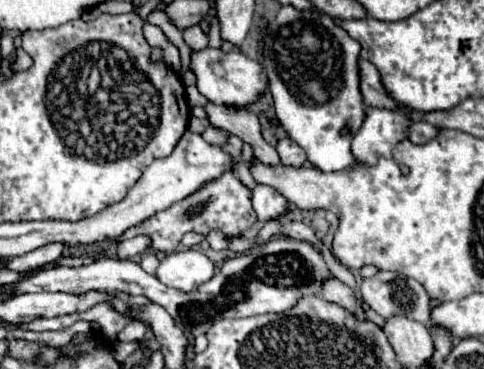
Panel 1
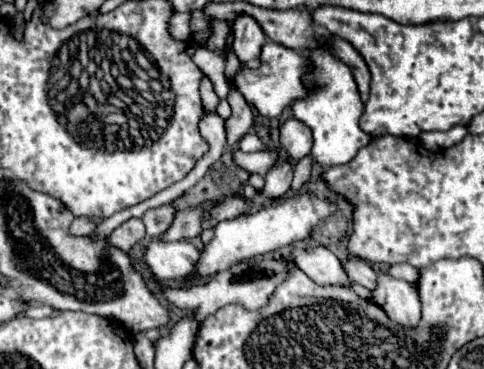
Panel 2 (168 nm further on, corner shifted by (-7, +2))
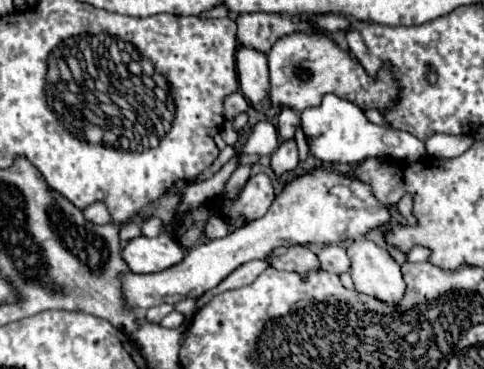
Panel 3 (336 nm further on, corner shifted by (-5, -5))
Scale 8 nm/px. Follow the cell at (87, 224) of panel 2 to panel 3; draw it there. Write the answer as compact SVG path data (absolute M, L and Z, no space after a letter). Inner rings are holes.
M100 201L88 205L88 207L84 209L84 215L86 215L86 219L90 219L90 221L96 223L96 225L106 225L106 223L112 221L112 217L110 217L106 205L100 203Z

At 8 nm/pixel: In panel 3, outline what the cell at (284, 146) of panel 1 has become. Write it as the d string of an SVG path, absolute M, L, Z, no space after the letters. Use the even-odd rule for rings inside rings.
M282 107L280 115L278 115L278 133L280 133L280 137L282 139L292 139L298 123L300 123L298 113L290 107Z

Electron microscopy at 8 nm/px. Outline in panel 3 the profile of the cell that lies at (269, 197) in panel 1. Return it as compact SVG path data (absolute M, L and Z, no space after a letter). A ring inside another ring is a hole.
M294 139L282 141L282 143L278 145L278 149L272 153L270 167L274 169L276 175L282 175L282 173L286 173L286 171L292 171L296 165L298 165L296 141L294 141Z

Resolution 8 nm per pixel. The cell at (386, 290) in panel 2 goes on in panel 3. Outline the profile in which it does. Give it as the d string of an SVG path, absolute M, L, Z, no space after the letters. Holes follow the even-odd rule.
M358 239L346 249L352 265L350 275L360 293L374 295L384 303L398 303L404 297L406 283L400 265L392 259L388 249L370 239Z

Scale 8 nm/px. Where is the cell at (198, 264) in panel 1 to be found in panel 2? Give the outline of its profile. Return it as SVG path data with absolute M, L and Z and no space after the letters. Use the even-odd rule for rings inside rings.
M150 240L144 252L144 260L154 272L154 276L158 276L164 282L186 280L196 274L200 250L188 240L180 242Z

